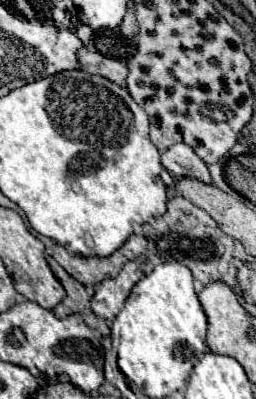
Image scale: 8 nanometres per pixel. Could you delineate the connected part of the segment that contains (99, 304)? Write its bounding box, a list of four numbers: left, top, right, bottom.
[92,261,142,321]

